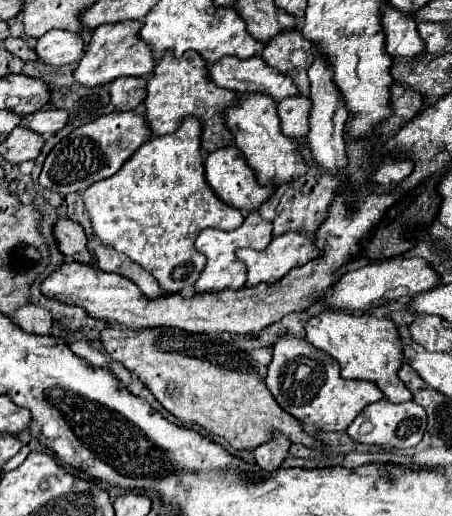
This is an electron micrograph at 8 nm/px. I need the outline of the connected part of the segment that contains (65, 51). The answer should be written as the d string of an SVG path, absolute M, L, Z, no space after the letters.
M53 29L37 39L37 55L49 65L71 65L79 61L83 49L83 37L71 31Z

